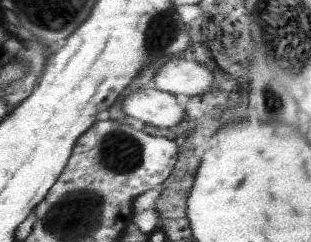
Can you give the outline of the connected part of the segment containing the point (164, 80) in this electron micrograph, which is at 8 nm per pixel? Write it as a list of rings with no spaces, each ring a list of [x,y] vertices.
[[[172,57],[158,67],[150,85],[177,95],[198,96],[204,94],[216,82],[214,76],[200,62]]]

